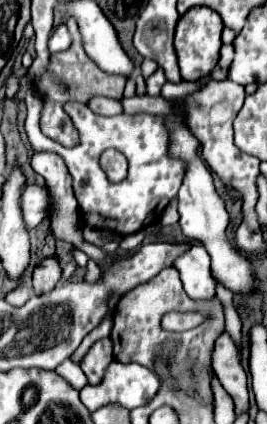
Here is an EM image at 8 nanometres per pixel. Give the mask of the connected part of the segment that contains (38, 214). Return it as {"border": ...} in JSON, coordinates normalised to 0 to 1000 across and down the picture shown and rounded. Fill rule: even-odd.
{"border":[[[131,434],[86,439],[79,448],[79,500],[101,538],[131,538],[176,514],[176,443],[146,443]]]}

